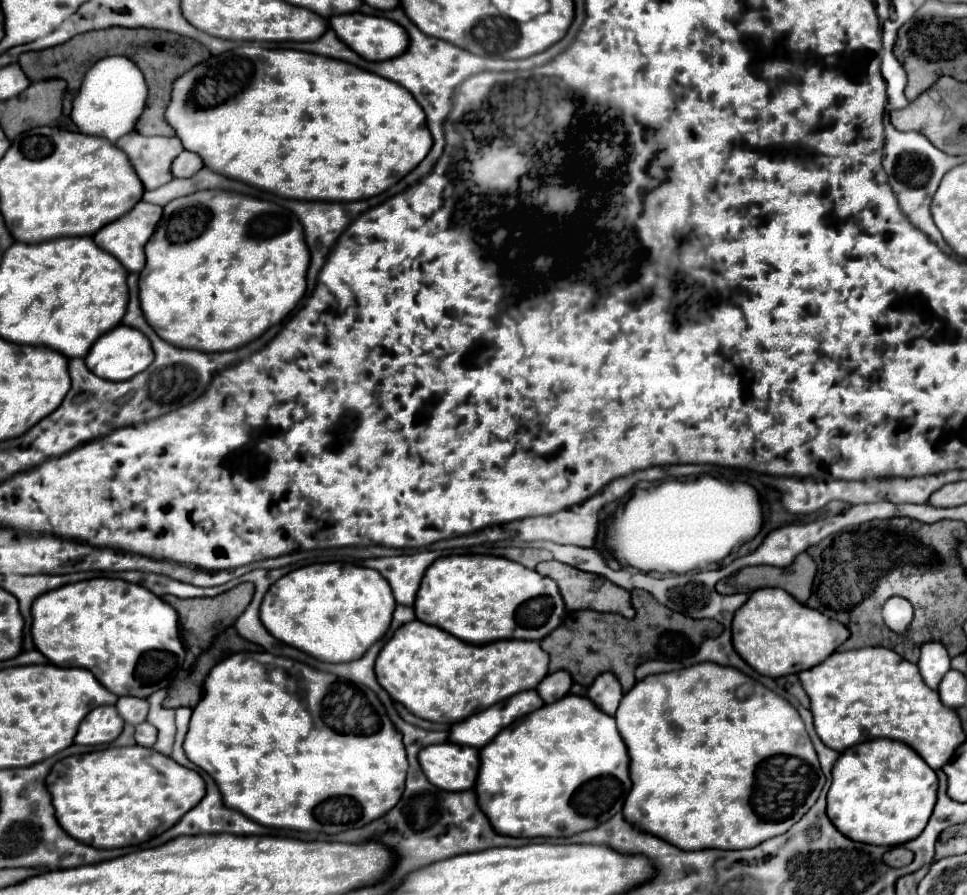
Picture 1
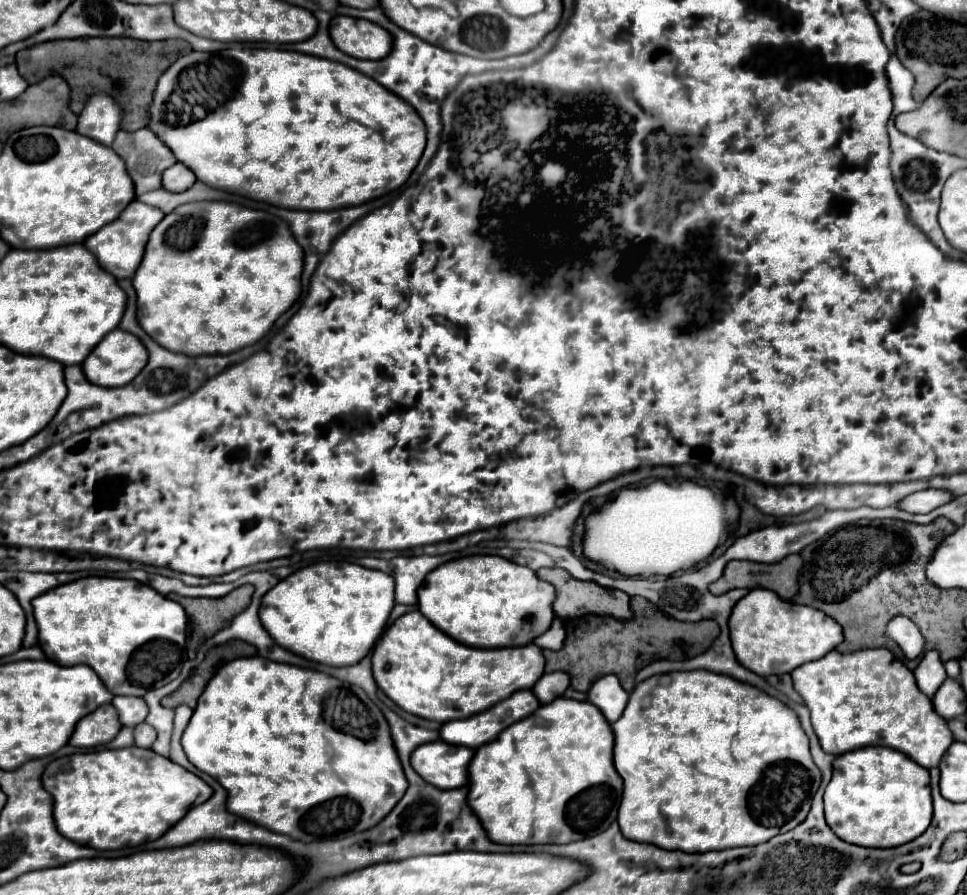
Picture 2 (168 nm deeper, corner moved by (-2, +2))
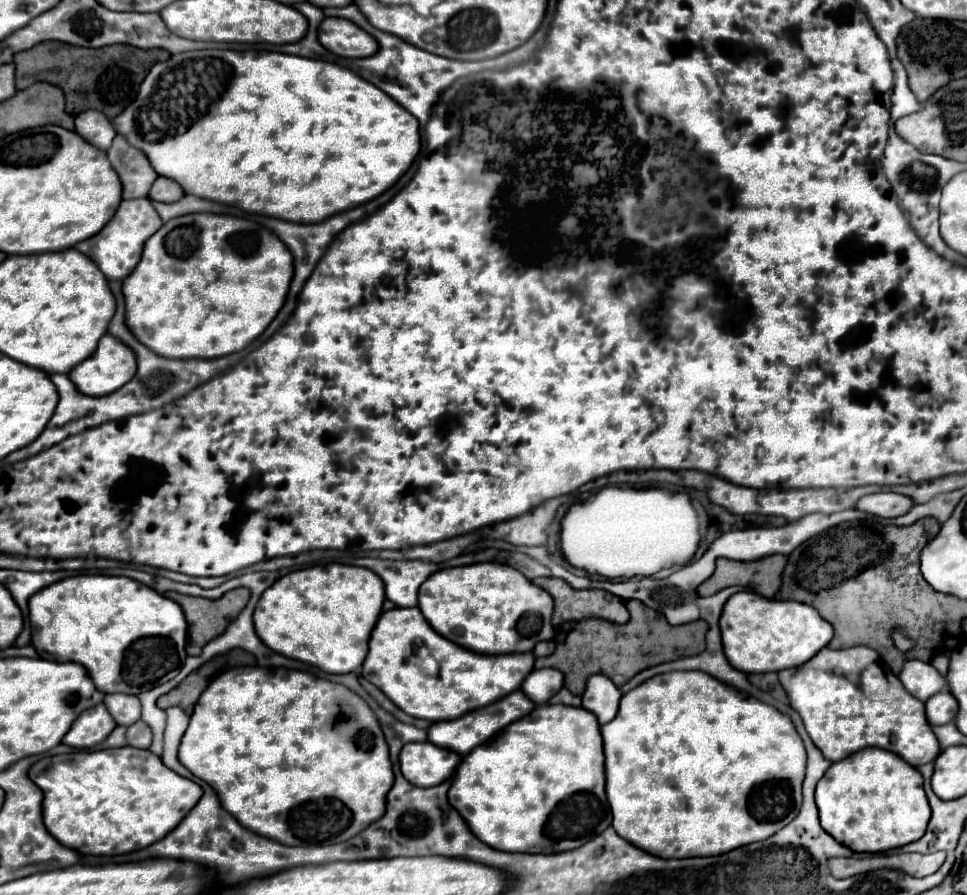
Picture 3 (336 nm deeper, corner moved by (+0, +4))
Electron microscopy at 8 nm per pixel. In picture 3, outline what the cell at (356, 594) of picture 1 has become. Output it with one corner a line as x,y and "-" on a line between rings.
347,564
303,568
279,578
271,588
263,592
253,614
255,632
267,648
281,656
317,666
327,674
349,674
359,670
367,656
369,634
383,610
383,600
385,590
381,580
377,580
377,576
373,576
373,572
365,568

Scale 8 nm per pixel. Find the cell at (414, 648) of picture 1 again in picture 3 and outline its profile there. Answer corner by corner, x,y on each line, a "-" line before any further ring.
391,608
379,616
371,632
363,676
405,714
439,722
453,720
519,690
521,680
533,670
533,664
535,656
531,652
505,656
473,654
471,650
449,644
449,640
437,636
419,608

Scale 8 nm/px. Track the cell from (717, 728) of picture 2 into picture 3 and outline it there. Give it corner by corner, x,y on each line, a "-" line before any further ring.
667,672
655,678
645,680
631,692
621,698
621,712
613,722
601,726
603,742
605,742
605,768
607,768
607,800
613,814
613,828
633,846
657,856
657,858
691,858
691,856
709,856
709,854
725,854
733,848
767,840
785,824
789,824
799,808
801,808
801,784
805,778
805,746
801,736
797,734
789,716
781,714
769,704
763,704
705,672

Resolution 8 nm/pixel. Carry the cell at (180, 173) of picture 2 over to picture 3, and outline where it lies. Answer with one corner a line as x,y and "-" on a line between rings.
157,178
153,188
149,190
149,198
155,202
177,202
181,200
185,194
181,190
181,186
173,180
165,180
165,178

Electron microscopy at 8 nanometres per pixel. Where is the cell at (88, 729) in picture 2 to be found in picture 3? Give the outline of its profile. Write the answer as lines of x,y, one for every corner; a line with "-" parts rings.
97,704
85,710
73,722
71,730
63,738
63,744
73,748
91,748
103,742
115,726
117,724
113,724
113,718
109,716
109,712
105,712
105,704

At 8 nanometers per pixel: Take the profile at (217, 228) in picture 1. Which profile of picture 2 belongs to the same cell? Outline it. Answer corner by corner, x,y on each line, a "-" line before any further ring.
225,200
187,202
183,206
177,206
171,214
167,214
151,232
143,262
133,276
133,286
137,292
137,320
143,326
143,330
147,334
151,334
151,338
157,344
167,346
173,352
183,352
183,354
191,354
191,356
229,354
229,352
241,350
249,344
255,344
257,340
261,340
269,332
269,328
275,324
275,320
293,306
293,302
301,294
301,272
303,272
303,250
299,250
299,244
295,242
287,222
283,222
279,216
273,216
269,212
263,212
263,210
249,210
241,204
225,202

